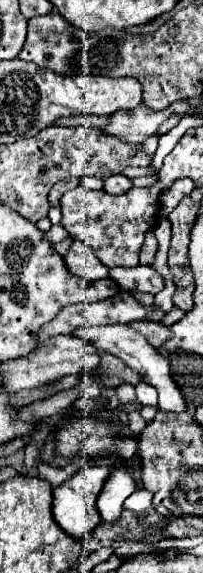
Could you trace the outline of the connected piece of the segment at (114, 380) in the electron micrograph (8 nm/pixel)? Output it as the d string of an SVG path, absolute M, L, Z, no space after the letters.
M98 351L98 353L102 357L102 363L100 363L100 369L96 371L96 375L106 375L108 377L106 387L116 387L122 381L132 383L132 385L142 381L140 375L134 373L134 370L129 366L124 365L124 361L120 361L118 357L114 357L114 355L106 353L106 351Z

